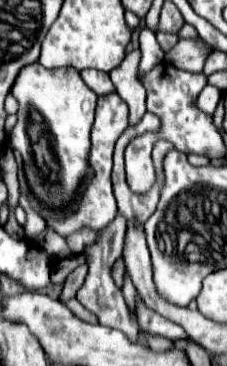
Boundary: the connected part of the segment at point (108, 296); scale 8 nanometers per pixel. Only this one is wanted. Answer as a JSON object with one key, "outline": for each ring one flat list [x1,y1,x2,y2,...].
{"outline":[[121,215,115,217,115,221,111,225,107,225,103,231,101,231,101,237,95,245,87,247,84,251,84,255,87,259,88,273,85,278,83,287,77,291,77,299,79,303,89,309,91,313,97,315,99,323,101,325,107,325,107,327,113,327,113,329,121,329,127,337,131,337,133,341,137,339,137,325,129,319,129,311,127,311,127,303,121,295,121,289,113,283,111,279,111,265,121,257,121,251,123,251,123,239,125,239,125,219]]}

